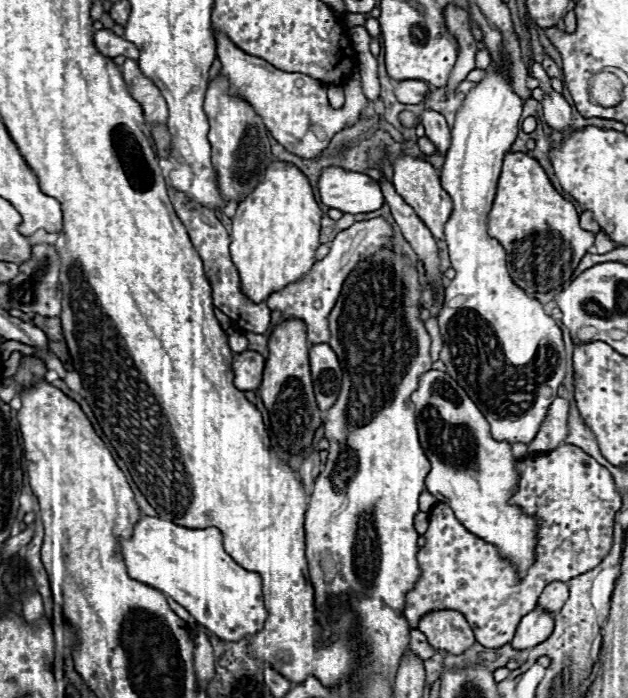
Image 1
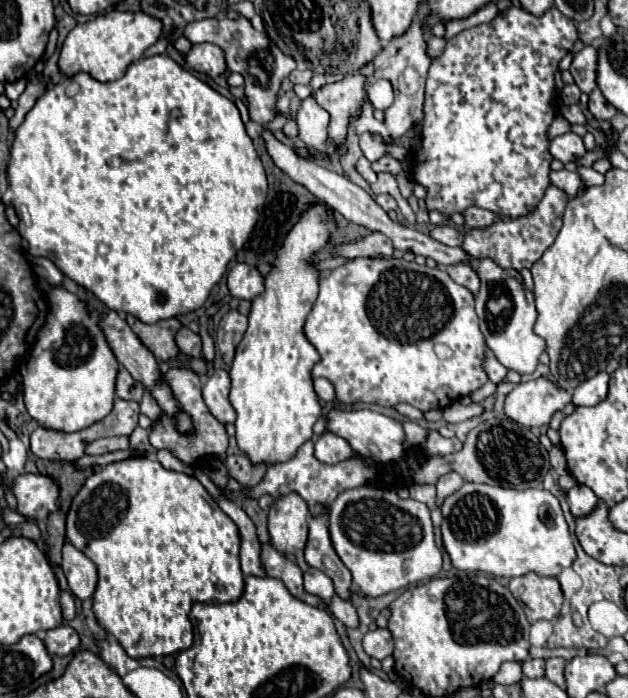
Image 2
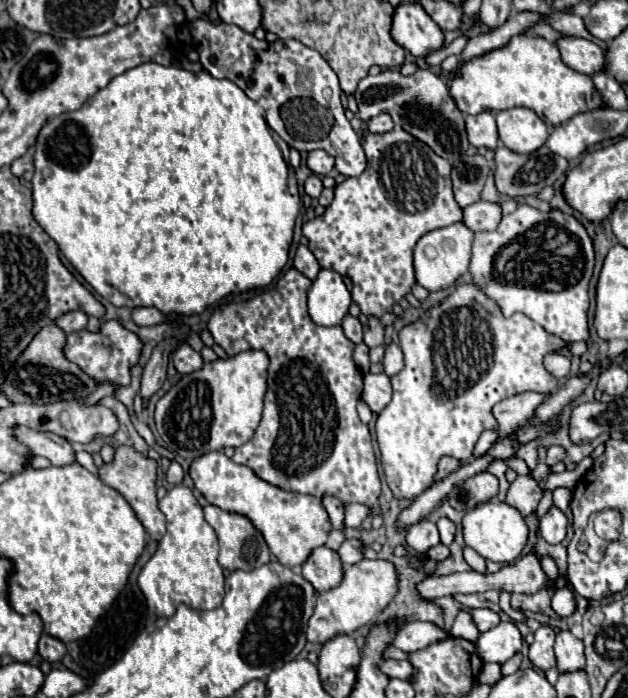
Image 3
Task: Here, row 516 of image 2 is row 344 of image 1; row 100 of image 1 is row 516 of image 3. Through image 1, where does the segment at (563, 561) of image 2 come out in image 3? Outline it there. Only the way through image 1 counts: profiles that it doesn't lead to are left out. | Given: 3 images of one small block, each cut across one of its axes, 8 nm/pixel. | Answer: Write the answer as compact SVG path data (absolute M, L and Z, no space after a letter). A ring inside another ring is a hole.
M490 500L464 514L462 534L464 534L464 542L470 548L474 548L482 558L500 562L500 564L510 564L520 556L520 552L526 546L528 526L516 508L512 508L510 504L500 502L500 500Z

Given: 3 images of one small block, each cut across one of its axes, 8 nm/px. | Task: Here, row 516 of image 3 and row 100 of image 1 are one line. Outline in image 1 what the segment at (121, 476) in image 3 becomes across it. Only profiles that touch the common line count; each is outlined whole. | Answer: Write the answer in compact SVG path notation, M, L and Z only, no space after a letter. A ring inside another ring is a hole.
M126 58L126 62L122 64L122 74L124 74L124 80L128 84L130 94L140 102L146 122L148 124L166 122L168 106L166 106L158 86L148 76L144 76L138 62L132 58Z

